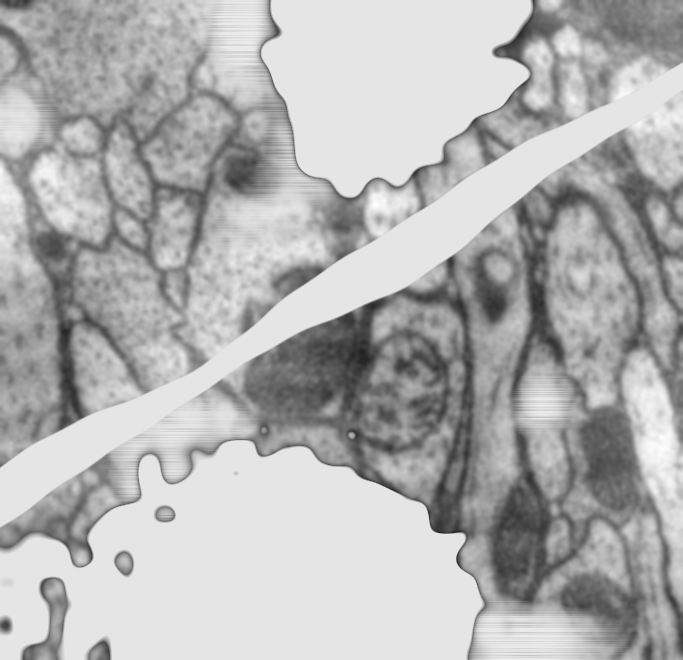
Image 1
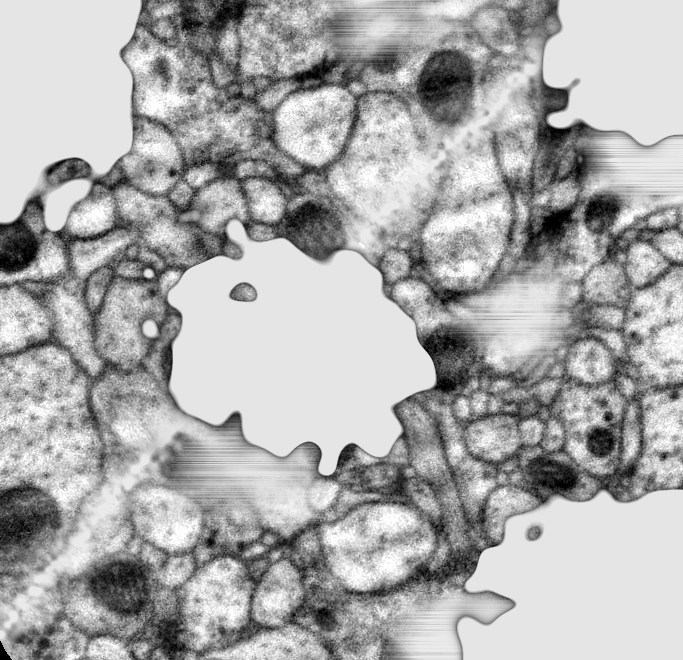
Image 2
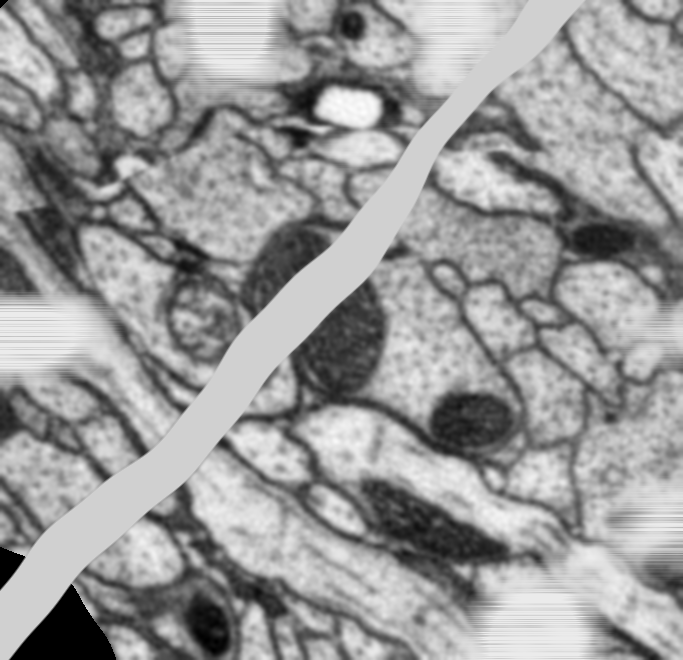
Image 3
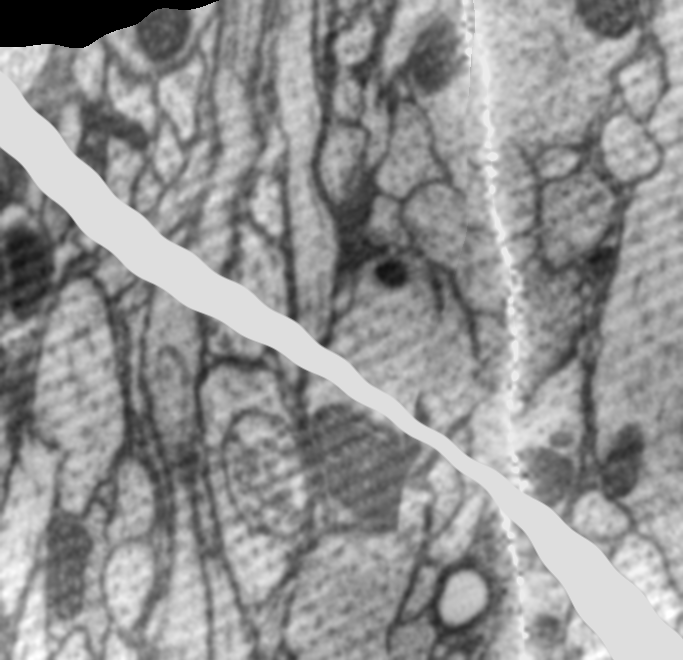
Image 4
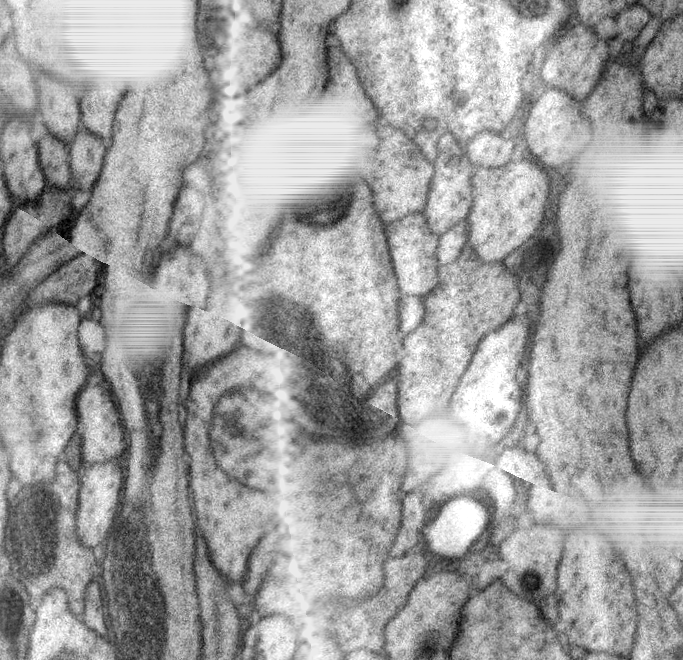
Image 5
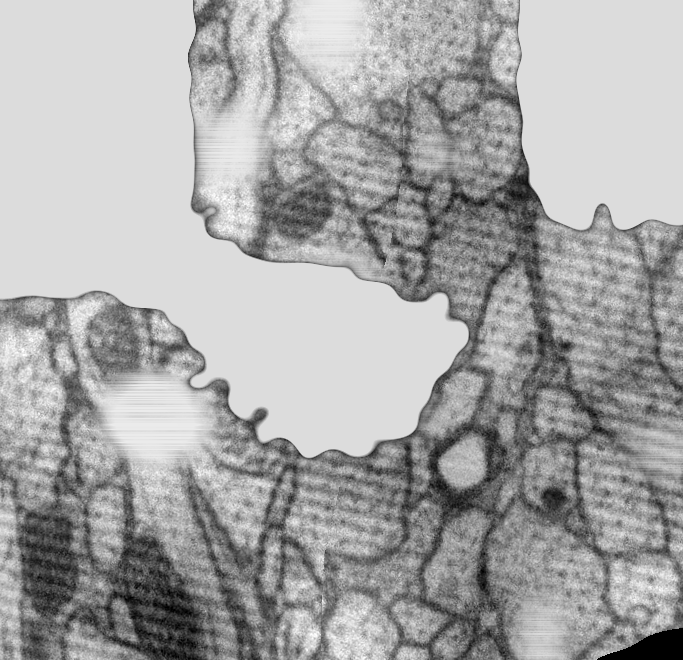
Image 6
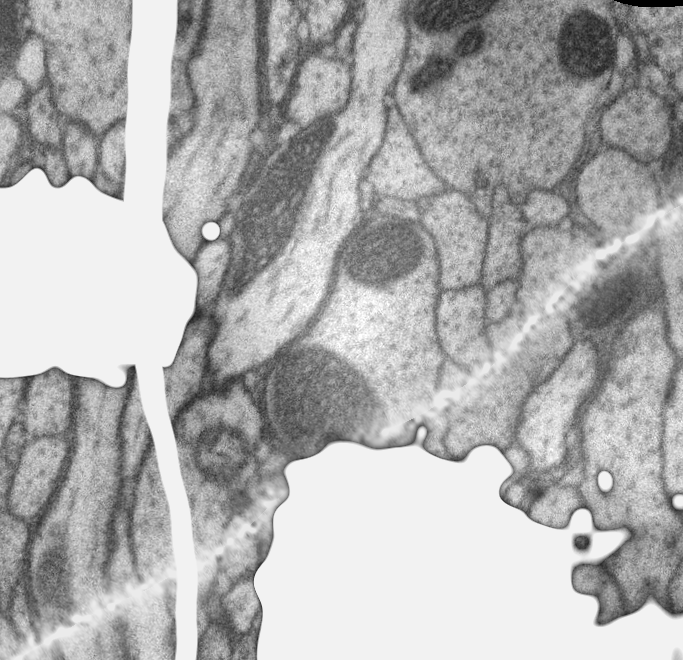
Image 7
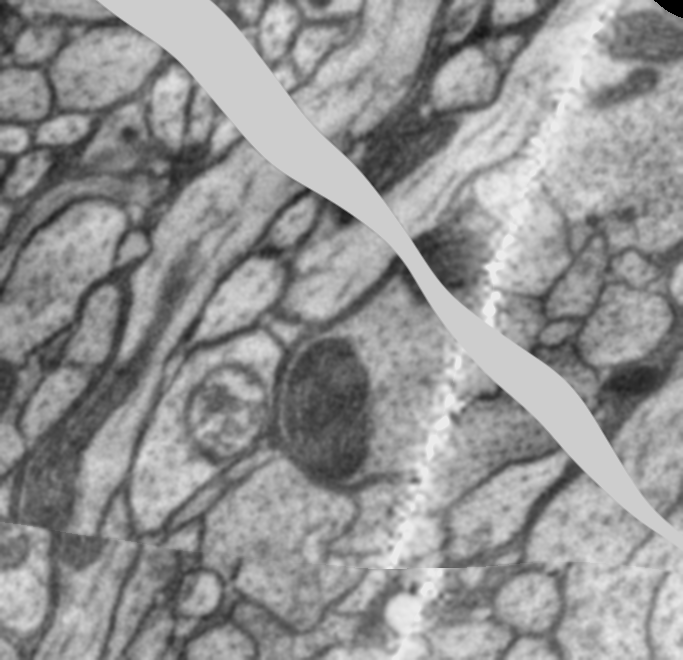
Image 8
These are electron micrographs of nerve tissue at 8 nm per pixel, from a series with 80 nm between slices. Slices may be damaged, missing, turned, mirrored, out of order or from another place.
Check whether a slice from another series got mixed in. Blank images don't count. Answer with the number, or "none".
2

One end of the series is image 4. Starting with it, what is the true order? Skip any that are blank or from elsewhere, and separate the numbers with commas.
4, 1, 6, 5, 8, 3, 7

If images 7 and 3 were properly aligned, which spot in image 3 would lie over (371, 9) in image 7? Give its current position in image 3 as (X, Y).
(607, 607)

